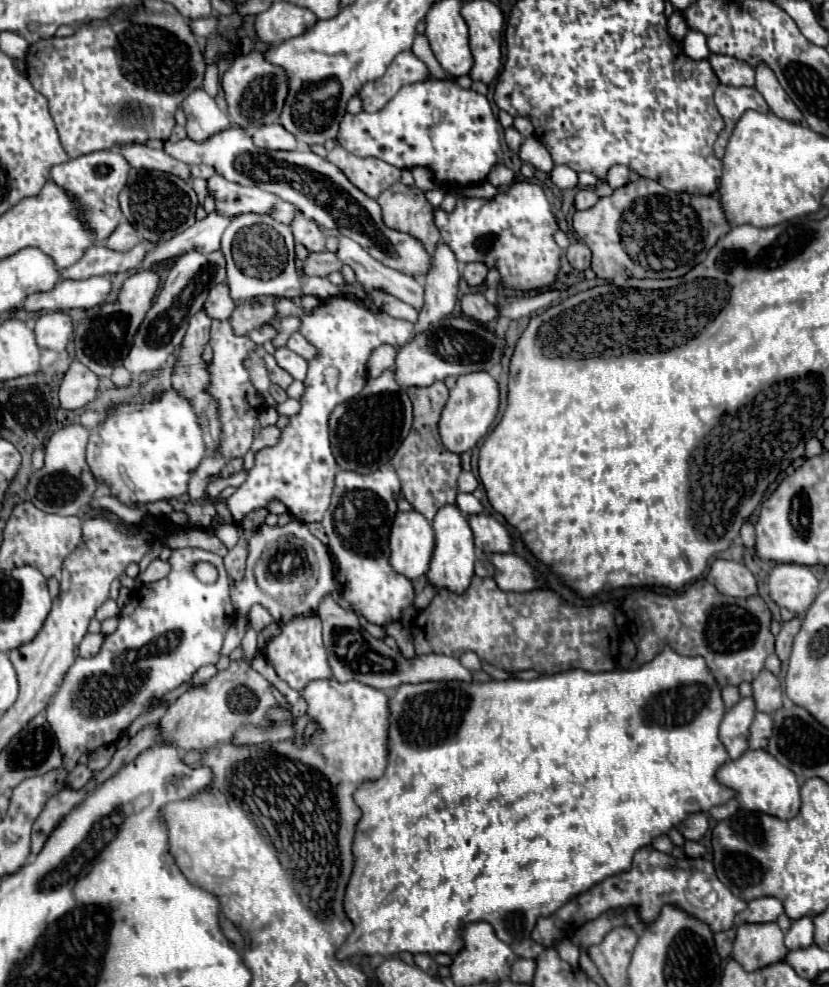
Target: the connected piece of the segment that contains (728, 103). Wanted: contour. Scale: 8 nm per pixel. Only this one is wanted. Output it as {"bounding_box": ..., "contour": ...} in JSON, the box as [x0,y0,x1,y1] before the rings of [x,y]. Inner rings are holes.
{"bounding_box":[715,85,769,159],"contour":[[[719,85],[715,89],[715,105],[721,111],[721,117],[725,119],[725,129],[721,131],[717,143],[715,143],[715,157],[721,159],[725,153],[725,145],[733,133],[733,127],[741,119],[741,115],[749,109],[755,109],[759,113],[767,113],[769,107],[761,93],[753,87],[727,87]]]}

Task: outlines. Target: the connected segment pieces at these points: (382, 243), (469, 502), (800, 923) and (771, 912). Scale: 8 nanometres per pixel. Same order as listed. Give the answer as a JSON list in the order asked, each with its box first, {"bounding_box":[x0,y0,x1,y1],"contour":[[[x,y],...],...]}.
[{"bounding_box":[163,127,431,275],"contour":[[[231,127],[229,131],[221,131],[221,135],[213,135],[205,143],[193,143],[191,139],[183,139],[177,143],[165,141],[163,149],[167,155],[187,163],[205,163],[215,167],[225,179],[241,185],[255,185],[263,191],[275,193],[281,199],[297,205],[305,217],[317,221],[323,227],[339,229],[341,235],[357,241],[369,255],[373,255],[383,265],[397,269],[405,275],[425,275],[431,267],[431,259],[427,251],[421,247],[417,239],[407,233],[393,231],[385,227],[381,221],[381,207],[375,199],[367,197],[359,191],[351,181],[343,175],[343,171],[329,163],[327,159],[315,155],[311,149],[307,151],[265,151],[253,145],[251,137],[245,135],[243,129]]]},{"bounding_box":[455,493,483,515],"contour":[[[459,493],[455,499],[457,507],[465,513],[465,515],[473,515],[473,513],[481,513],[483,505],[479,499],[475,499],[471,493]]]},{"bounding_box":[785,917,813,949],"contour":[[[809,917],[793,921],[791,929],[785,935],[785,947],[787,949],[805,949],[813,945],[813,921]]]},{"bounding_box":[735,897,783,927],"contour":[[[761,897],[749,901],[747,909],[735,917],[735,927],[741,923],[773,923],[779,915],[783,915],[783,903],[775,897]]]}]

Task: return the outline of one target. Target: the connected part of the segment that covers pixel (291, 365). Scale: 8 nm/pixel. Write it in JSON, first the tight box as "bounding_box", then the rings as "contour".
{"bounding_box":[273,349,307,381],"contour":[[[275,349],[273,357],[275,357],[277,365],[281,369],[285,369],[293,379],[297,379],[297,381],[305,379],[305,373],[307,373],[307,361],[305,359],[301,359],[299,355],[295,355],[289,349]]]}

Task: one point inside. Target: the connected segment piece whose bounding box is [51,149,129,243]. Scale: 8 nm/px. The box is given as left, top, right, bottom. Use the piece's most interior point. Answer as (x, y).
(93, 181)

